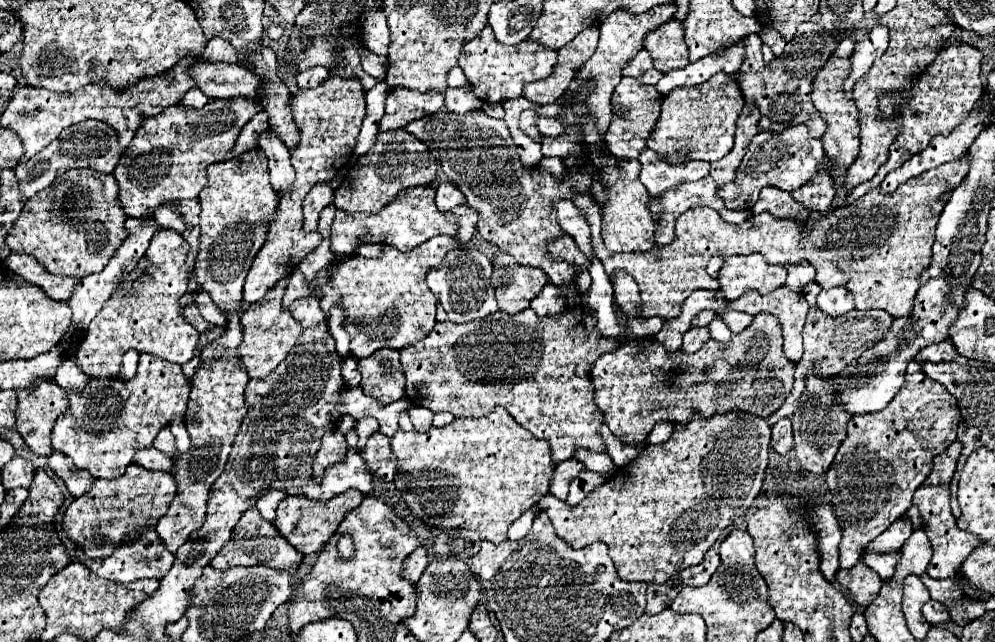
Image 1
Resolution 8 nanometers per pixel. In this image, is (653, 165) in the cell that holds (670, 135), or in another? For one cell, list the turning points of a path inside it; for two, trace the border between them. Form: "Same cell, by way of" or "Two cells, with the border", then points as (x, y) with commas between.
Two cells, with the border (646, 148), (652, 150), (653, 152), (656, 152), (666, 163), (669, 163), (670, 165), (686, 164), (693, 160), (702, 160), (710, 162)

